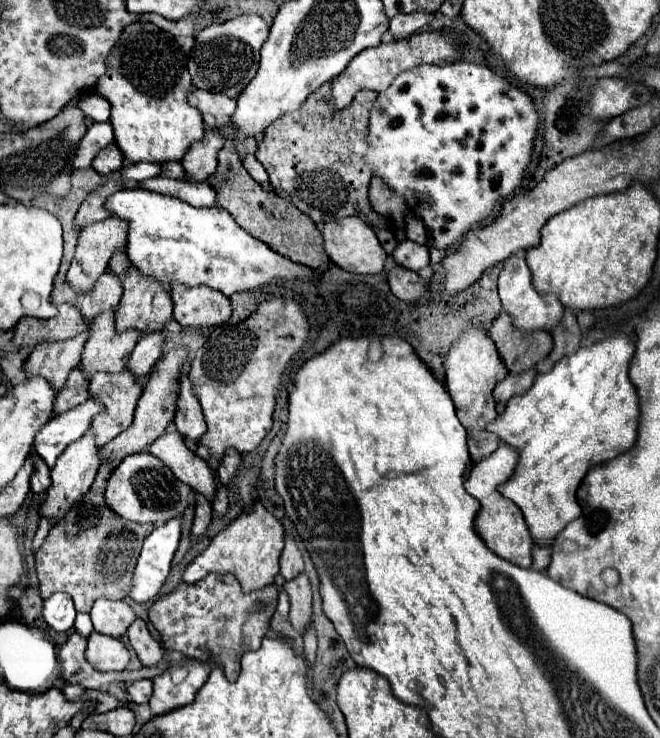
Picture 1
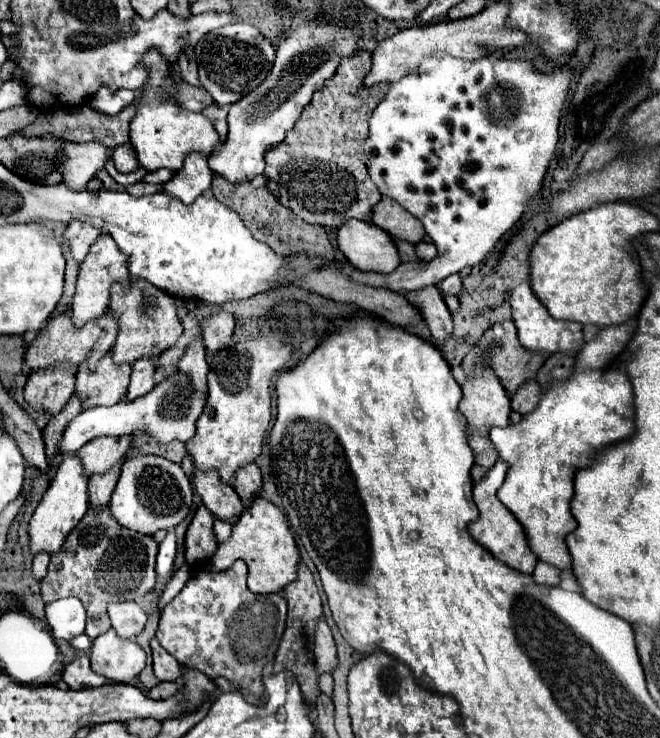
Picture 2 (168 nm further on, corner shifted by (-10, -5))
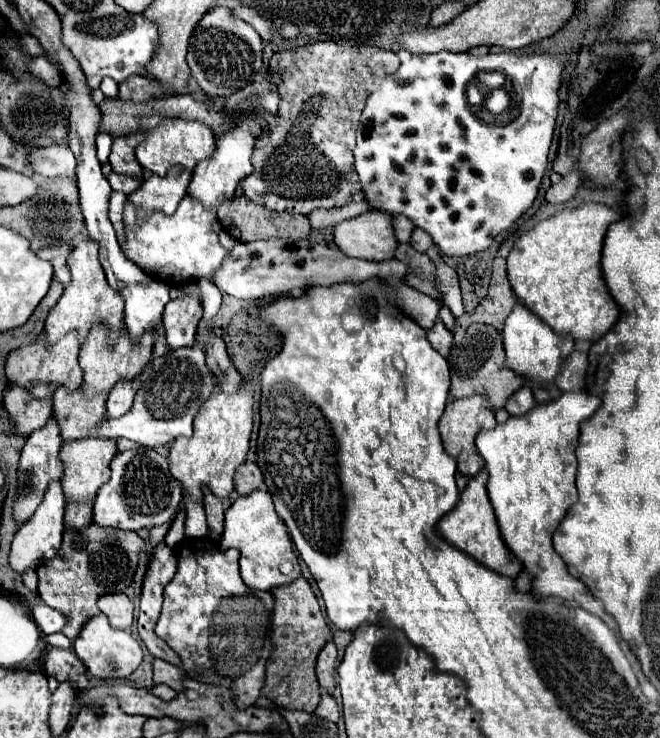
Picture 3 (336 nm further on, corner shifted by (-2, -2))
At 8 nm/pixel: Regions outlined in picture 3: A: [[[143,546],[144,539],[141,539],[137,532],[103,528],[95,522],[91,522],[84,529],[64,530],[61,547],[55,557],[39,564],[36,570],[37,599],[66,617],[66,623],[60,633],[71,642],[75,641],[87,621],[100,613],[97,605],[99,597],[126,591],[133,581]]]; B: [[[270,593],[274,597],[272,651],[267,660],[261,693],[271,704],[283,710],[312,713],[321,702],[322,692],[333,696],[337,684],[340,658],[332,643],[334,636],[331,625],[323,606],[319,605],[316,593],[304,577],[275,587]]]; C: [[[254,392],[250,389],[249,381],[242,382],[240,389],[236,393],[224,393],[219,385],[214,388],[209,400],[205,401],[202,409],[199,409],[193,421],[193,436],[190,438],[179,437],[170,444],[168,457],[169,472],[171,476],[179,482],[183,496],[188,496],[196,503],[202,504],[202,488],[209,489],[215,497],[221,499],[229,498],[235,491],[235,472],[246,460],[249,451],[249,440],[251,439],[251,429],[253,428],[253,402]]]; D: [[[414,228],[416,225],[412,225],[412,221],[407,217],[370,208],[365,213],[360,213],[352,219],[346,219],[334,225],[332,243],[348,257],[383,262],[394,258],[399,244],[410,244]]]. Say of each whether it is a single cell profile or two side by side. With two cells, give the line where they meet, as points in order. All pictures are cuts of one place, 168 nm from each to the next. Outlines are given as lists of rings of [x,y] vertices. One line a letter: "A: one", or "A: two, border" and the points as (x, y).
A: one
B: two, border (331, 642), (318, 653), (315, 663), (315, 676), (322, 691)
C: one
D: two, border (394, 215), (392, 217), (394, 235), (400, 243)

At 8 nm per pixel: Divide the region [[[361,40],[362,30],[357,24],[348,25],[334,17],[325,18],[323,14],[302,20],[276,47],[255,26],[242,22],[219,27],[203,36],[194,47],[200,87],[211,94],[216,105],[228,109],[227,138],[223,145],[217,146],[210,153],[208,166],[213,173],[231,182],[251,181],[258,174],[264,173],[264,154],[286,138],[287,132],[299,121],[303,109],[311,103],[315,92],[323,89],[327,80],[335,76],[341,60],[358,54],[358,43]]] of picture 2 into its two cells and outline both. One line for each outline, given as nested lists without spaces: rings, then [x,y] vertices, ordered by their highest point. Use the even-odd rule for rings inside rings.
[[[323,14],[308,17],[289,31],[275,47],[274,63],[263,83],[227,108],[227,138],[210,153],[208,162],[213,173],[231,182],[251,181],[264,173],[264,154],[286,138],[315,92],[335,76],[341,60],[358,54],[361,40],[362,30],[357,24],[348,25],[334,17],[325,18]]]
[[[234,22],[212,30],[194,47],[200,87],[211,94],[216,105],[230,107],[254,92],[267,78],[276,56],[269,38],[251,24]]]

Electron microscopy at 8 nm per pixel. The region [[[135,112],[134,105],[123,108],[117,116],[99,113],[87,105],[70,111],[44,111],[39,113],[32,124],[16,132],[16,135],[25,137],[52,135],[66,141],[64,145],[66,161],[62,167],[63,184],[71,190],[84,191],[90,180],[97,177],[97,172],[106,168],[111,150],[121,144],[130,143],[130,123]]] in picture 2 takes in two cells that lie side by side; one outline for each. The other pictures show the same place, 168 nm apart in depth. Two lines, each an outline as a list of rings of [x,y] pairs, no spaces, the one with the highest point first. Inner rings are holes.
[[[83,105],[83,107],[77,109],[71,109],[70,111],[44,111],[39,113],[32,124],[16,132],[16,135],[25,137],[52,135],[68,143],[87,143],[95,140],[112,150],[118,148],[121,144],[130,143],[130,123],[135,112],[134,105],[123,108],[117,116],[99,113],[96,110],[91,110],[87,105]]]
[[[101,142],[66,143],[66,161],[63,163],[63,184],[75,191],[84,191],[97,172],[106,168],[111,149]]]

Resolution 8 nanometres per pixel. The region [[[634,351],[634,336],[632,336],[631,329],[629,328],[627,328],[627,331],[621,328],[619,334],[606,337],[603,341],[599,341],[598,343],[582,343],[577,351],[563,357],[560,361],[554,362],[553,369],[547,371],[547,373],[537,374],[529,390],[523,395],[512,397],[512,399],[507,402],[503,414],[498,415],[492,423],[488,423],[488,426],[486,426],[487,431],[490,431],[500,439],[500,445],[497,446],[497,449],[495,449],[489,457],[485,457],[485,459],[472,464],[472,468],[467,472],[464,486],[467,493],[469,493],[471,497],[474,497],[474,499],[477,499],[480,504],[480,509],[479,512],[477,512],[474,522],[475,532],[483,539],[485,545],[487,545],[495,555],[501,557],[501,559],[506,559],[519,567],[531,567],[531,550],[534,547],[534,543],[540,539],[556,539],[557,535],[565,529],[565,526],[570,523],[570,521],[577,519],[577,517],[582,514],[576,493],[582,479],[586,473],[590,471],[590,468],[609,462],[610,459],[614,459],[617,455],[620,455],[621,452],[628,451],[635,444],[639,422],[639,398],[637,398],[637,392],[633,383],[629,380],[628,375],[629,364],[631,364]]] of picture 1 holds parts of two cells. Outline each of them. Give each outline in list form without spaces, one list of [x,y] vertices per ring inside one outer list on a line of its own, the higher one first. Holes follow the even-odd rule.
[[[621,328],[620,333],[593,344],[582,343],[574,353],[553,364],[547,373],[535,376],[533,384],[523,395],[512,397],[503,414],[486,426],[500,442],[514,447],[519,455],[513,474],[504,484],[498,485],[503,497],[513,501],[525,518],[534,542],[554,540],[565,526],[582,514],[577,501],[577,488],[591,467],[609,462],[635,444],[639,422],[639,398],[628,370],[635,351],[631,329]]]
[[[500,442],[500,445],[489,457],[472,464],[472,468],[467,472],[464,486],[467,493],[479,501],[480,509],[475,517],[474,529],[485,545],[501,559],[506,559],[519,567],[528,568],[532,564],[531,550],[535,543],[533,536],[529,532],[519,507],[510,499],[503,497],[498,490],[498,485],[504,484],[513,474],[518,457],[514,447]]]

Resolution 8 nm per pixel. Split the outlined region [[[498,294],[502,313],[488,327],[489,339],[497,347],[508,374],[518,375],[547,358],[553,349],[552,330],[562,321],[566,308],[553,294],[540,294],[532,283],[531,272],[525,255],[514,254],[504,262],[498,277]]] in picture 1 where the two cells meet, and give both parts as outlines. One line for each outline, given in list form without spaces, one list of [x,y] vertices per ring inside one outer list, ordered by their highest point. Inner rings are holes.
[[[514,254],[504,262],[504,267],[498,277],[498,294],[505,310],[511,317],[513,326],[521,332],[548,331],[552,332],[562,321],[566,308],[559,298],[553,294],[540,294],[532,283],[531,272],[526,263],[525,255]]]
[[[502,310],[488,327],[489,339],[497,347],[508,374],[518,375],[547,358],[553,349],[551,332],[521,332],[513,326],[509,314]]]

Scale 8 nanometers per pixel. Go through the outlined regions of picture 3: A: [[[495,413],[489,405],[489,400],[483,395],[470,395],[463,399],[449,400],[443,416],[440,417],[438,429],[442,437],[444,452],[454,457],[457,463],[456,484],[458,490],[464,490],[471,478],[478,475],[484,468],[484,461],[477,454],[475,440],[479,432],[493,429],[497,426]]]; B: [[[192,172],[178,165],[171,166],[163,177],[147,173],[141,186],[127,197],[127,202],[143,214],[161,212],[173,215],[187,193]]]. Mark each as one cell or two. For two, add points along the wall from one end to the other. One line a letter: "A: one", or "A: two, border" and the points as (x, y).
A: one
B: one

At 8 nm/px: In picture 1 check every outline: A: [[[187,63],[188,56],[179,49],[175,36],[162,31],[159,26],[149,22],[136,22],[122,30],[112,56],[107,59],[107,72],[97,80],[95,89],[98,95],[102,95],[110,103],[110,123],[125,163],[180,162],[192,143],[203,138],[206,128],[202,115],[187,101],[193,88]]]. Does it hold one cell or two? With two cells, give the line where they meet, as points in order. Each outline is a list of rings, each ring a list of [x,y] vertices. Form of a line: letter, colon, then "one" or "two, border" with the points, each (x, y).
A: one

